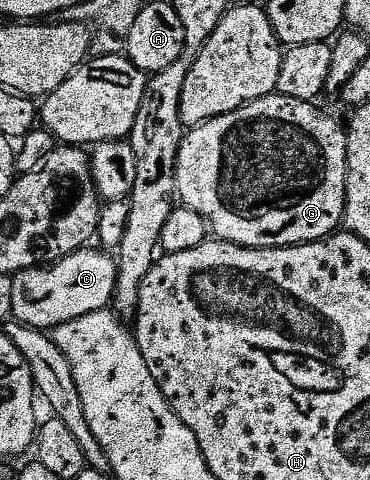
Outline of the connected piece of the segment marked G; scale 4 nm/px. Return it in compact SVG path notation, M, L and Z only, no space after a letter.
M276 92L274 94L266 94L264 98L259 98L256 102L249 102L239 110L229 112L225 116L217 116L205 124L188 129L179 149L177 160L177 194L181 199L182 205L195 213L199 213L209 225L210 233L216 239L231 242L234 246L249 246L252 250L276 250L279 246L306 246L309 242L321 242L324 238L330 238L332 234L336 233L344 225L347 217L347 130L344 127L339 127L329 115L322 114L317 107L318 105L315 102L302 102L296 98L290 98L289 96Z

